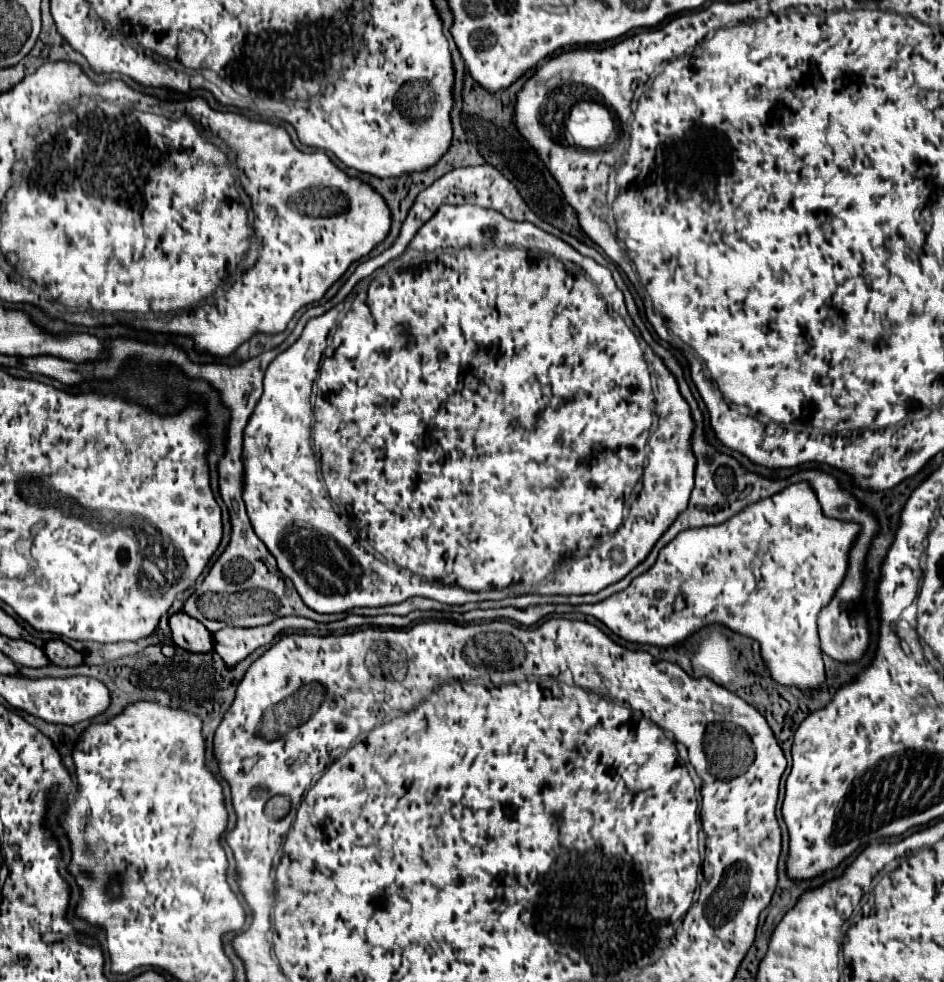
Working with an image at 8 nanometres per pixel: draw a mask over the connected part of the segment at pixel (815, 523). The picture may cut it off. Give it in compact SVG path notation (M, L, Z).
M790 484L778 494L764 498L760 502L748 504L736 516L714 526L702 526L680 532L664 550L660 550L656 564L632 580L632 584L618 594L584 606L554 606L542 604L518 610L518 608L500 608L500 610L472 610L465 614L454 613L450 620L468 624L476 620L514 620L522 626L532 626L538 620L552 612L582 612L604 622L618 638L632 644L650 644L650 646L672 646L686 640L690 634L698 632L708 624L722 624L732 632L750 636L760 642L760 656L770 678L782 686L796 686L806 696L812 696L826 682L824 652L818 636L818 614L836 590L842 586L850 550L860 534L860 526L854 522L844 522L828 518L822 514L816 492L810 484Z

